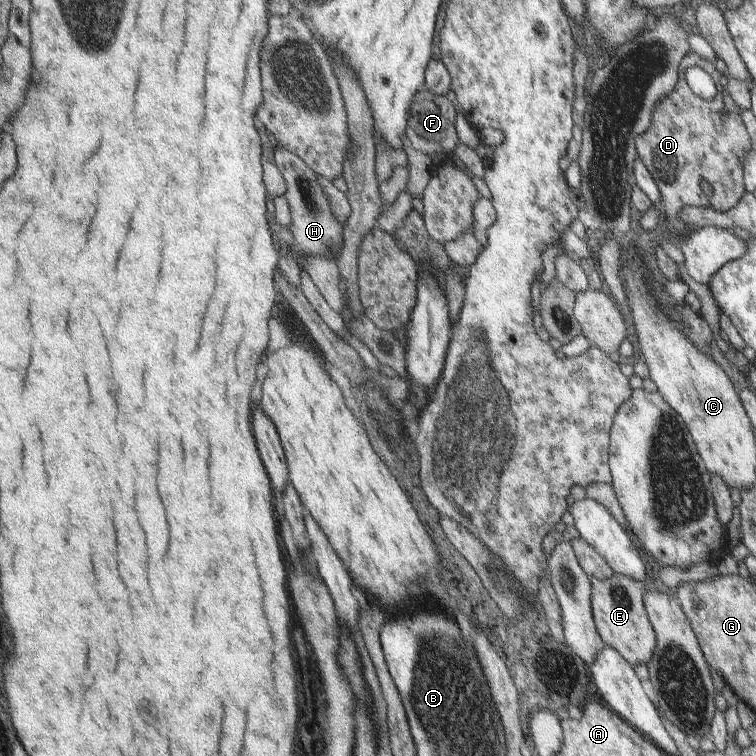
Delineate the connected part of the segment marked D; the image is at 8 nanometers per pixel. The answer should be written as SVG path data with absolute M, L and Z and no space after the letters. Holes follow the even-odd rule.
M689 50L679 63L678 81L673 90L656 104L647 130L634 140L638 159L646 165L660 190L668 229L679 232L679 238L690 234L683 231L686 225L677 218L681 208L695 206L726 211L748 193L743 162L752 142L741 116L727 113L727 104L723 103L727 100L727 81L719 74L719 68ZM687 67L699 67L709 73L717 89L715 98L704 101L693 94L684 79Z

